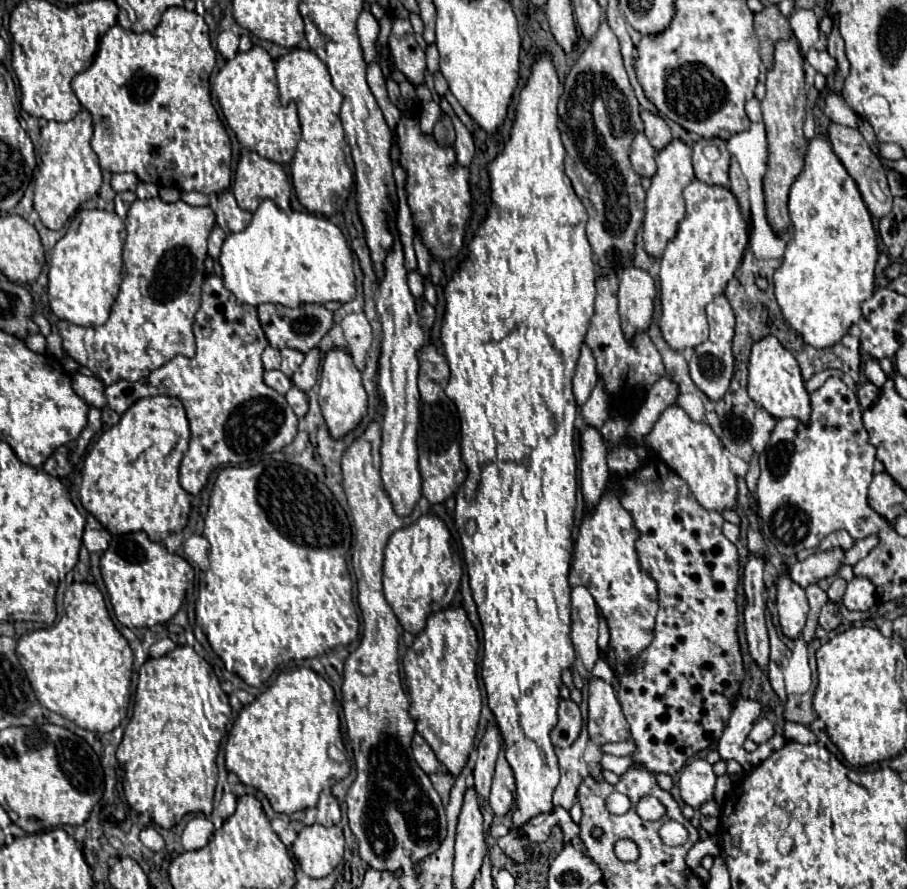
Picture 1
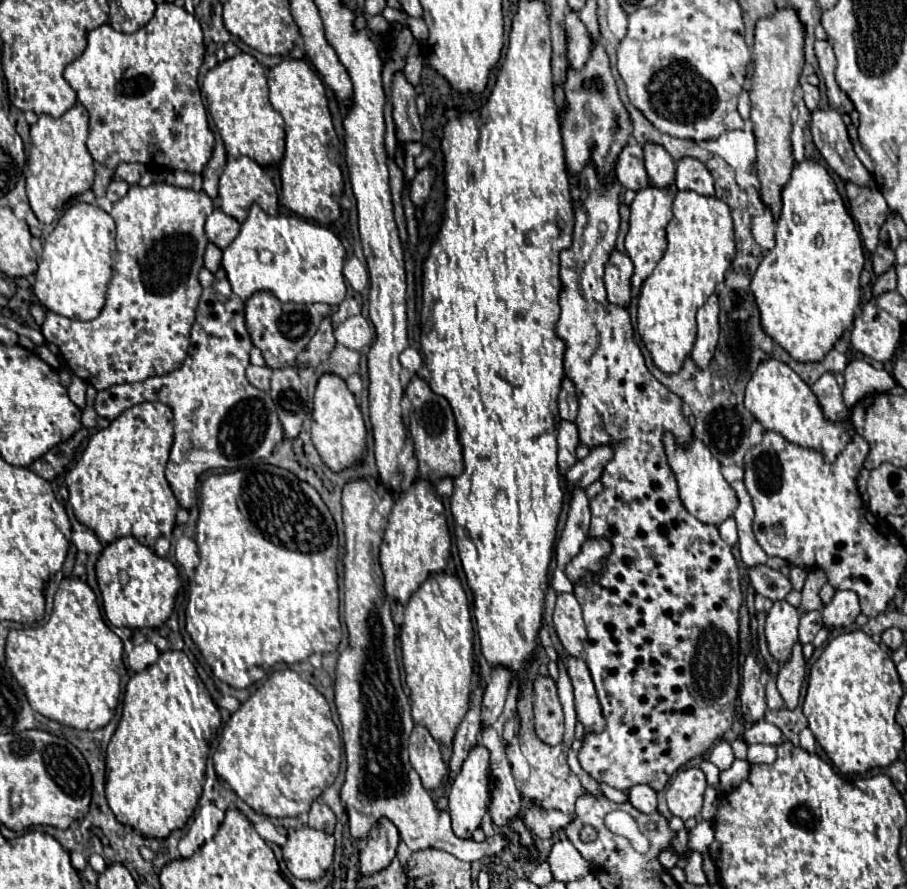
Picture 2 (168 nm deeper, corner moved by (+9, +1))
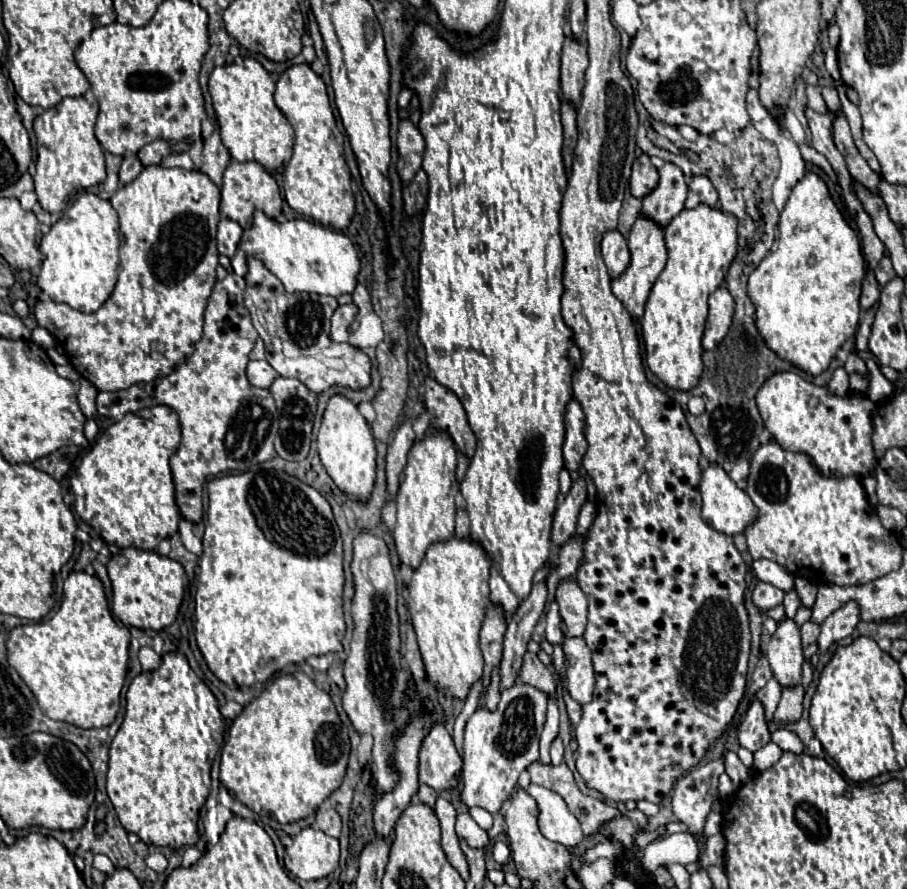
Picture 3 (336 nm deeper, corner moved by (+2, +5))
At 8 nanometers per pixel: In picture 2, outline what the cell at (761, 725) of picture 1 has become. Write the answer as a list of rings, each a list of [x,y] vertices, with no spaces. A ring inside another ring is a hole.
[[[759,720],[759,722],[751,724],[751,726],[745,730],[745,740],[747,740],[749,744],[761,742],[761,744],[773,744],[773,746],[779,746],[779,744],[785,742],[781,730],[779,730],[775,724],[769,724],[769,722],[765,722],[765,720]]]

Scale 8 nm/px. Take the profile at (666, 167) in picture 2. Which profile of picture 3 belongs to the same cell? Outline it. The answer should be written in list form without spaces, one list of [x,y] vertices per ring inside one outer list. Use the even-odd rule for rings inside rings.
[[[666,162],[658,174],[660,180],[656,188],[642,198],[642,212],[646,212],[646,216],[654,216],[654,220],[664,228],[684,208],[688,184],[682,170],[672,162]]]

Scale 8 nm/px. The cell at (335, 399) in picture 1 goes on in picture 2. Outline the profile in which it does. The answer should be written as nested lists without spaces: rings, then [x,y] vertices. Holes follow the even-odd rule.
[[[325,374],[321,376],[315,398],[313,398],[313,422],[311,422],[311,440],[317,448],[323,464],[333,472],[341,472],[353,464],[363,464],[367,452],[367,428],[363,416],[357,408],[355,396],[349,392],[347,384],[335,376]]]

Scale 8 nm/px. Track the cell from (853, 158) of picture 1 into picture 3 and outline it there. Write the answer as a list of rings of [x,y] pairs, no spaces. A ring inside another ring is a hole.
[[[824,86],[824,88],[822,88],[822,96],[824,96],[824,102],[826,102],[826,106],[828,106],[828,112],[836,116],[836,114],[840,112],[840,108],[842,108],[840,98],[838,98],[838,92],[836,92],[832,86]]]

